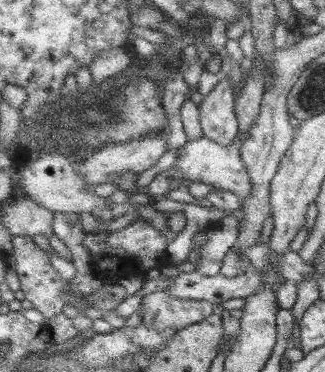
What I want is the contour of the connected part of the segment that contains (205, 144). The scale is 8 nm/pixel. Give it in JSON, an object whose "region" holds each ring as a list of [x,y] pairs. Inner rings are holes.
{"region":[[[203,136],[195,140],[185,141],[182,147],[177,148],[179,157],[172,166],[183,178],[192,182],[199,182],[205,185],[215,186],[217,189],[229,190],[241,202],[246,194],[250,194],[251,184],[249,184],[248,174],[240,157],[241,140],[235,138],[230,145],[223,146],[205,138]]]}

